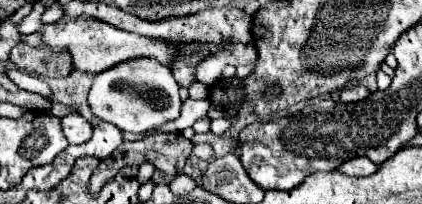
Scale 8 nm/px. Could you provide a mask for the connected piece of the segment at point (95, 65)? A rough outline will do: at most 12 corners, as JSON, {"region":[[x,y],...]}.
{"region":[[80,16],[46,24],[42,46],[100,74],[134,58],[166,68],[190,44],[122,32]]}

